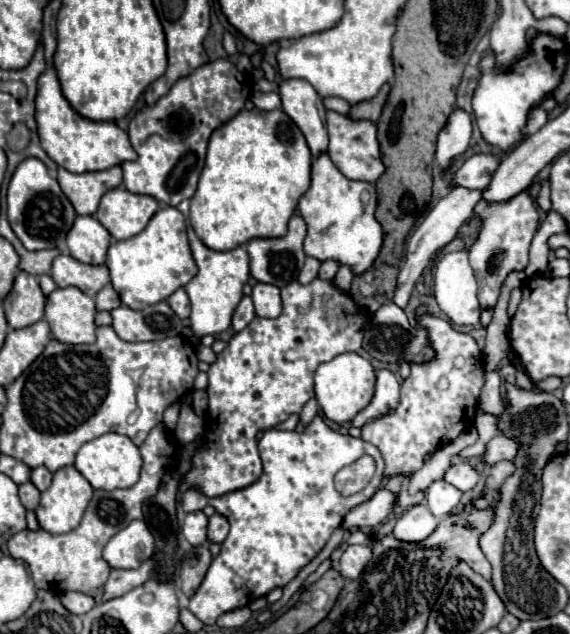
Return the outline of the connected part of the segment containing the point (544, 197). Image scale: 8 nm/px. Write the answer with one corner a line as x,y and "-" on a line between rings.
542,182
542,190
540,190
540,194
538,194
536,202
538,202
538,206
540,206
542,210
546,210
546,212
550,212
550,210
552,210
552,202
550,202
550,190
548,190
548,182

